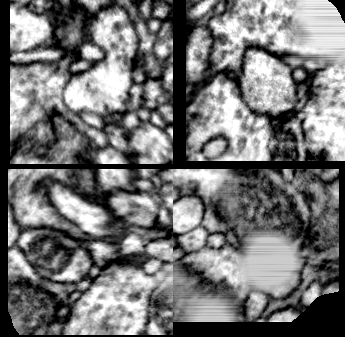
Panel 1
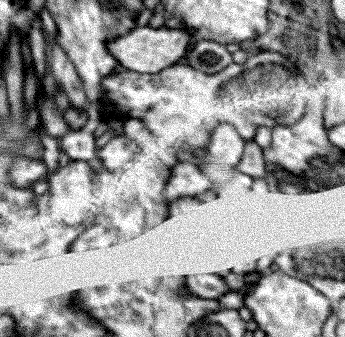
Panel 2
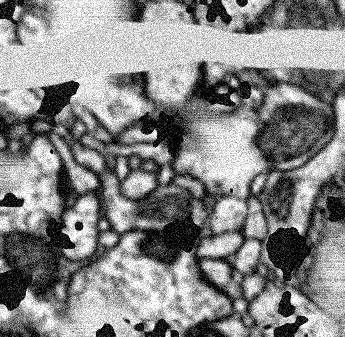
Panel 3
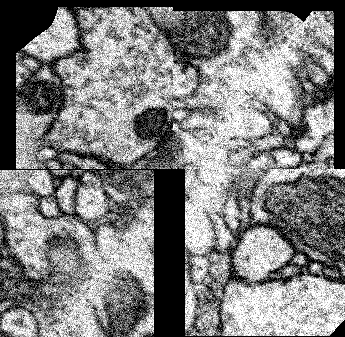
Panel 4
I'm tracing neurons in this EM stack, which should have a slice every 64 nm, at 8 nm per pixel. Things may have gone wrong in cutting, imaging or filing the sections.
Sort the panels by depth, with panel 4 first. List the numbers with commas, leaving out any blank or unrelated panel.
4, 3, 2, 1

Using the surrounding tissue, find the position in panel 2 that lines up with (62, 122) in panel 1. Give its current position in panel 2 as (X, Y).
(98, 231)

